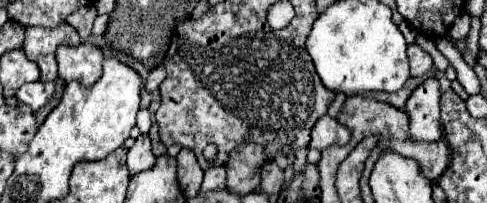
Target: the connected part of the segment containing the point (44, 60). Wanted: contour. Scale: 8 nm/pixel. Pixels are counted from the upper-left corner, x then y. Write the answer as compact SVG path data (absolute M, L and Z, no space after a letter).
M62 22L56 28L40 28L32 26L26 28L26 40L24 40L24 52L26 56L40 66L42 82L56 80L58 78L58 65L54 52L60 44L66 46L78 46L82 40L78 32Z

